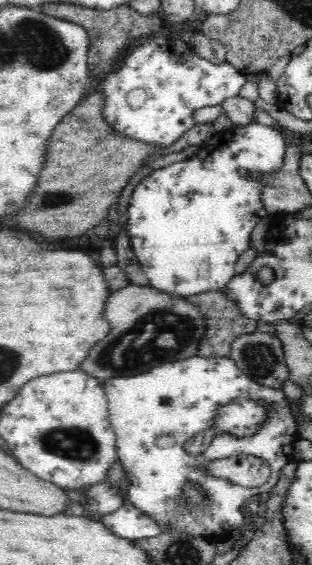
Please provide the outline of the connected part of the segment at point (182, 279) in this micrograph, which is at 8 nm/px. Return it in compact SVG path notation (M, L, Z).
M257 121L245 128L237 126L233 129L233 138L224 144L217 141L217 136L211 136L192 157L153 170L131 193L127 207L129 240L150 285L161 291L188 297L233 287L237 278L235 265L250 248L255 225L263 217L269 216L262 203L263 182L257 178L247 178L239 171L243 168L252 175L279 171L283 165L285 139L280 131L264 127Z

